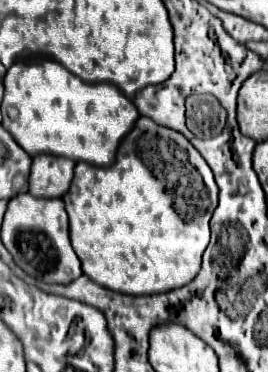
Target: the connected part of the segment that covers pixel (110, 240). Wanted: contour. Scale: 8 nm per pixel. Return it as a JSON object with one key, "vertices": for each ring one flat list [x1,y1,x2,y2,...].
{"vertices":[[140,117,134,129,120,143,116,161,110,167,92,167,90,163,76,163,72,185,68,193,62,197,70,217,72,247,82,261,84,273,98,285,126,295,166,293,182,285,188,285,200,271,202,253,210,241,208,223,214,207,208,205,208,209,200,217,192,219,192,223,184,223,180,219,180,215,174,211,170,193,136,155,136,139,140,135,140,129,156,129,156,123,152,123,148,117]]}

